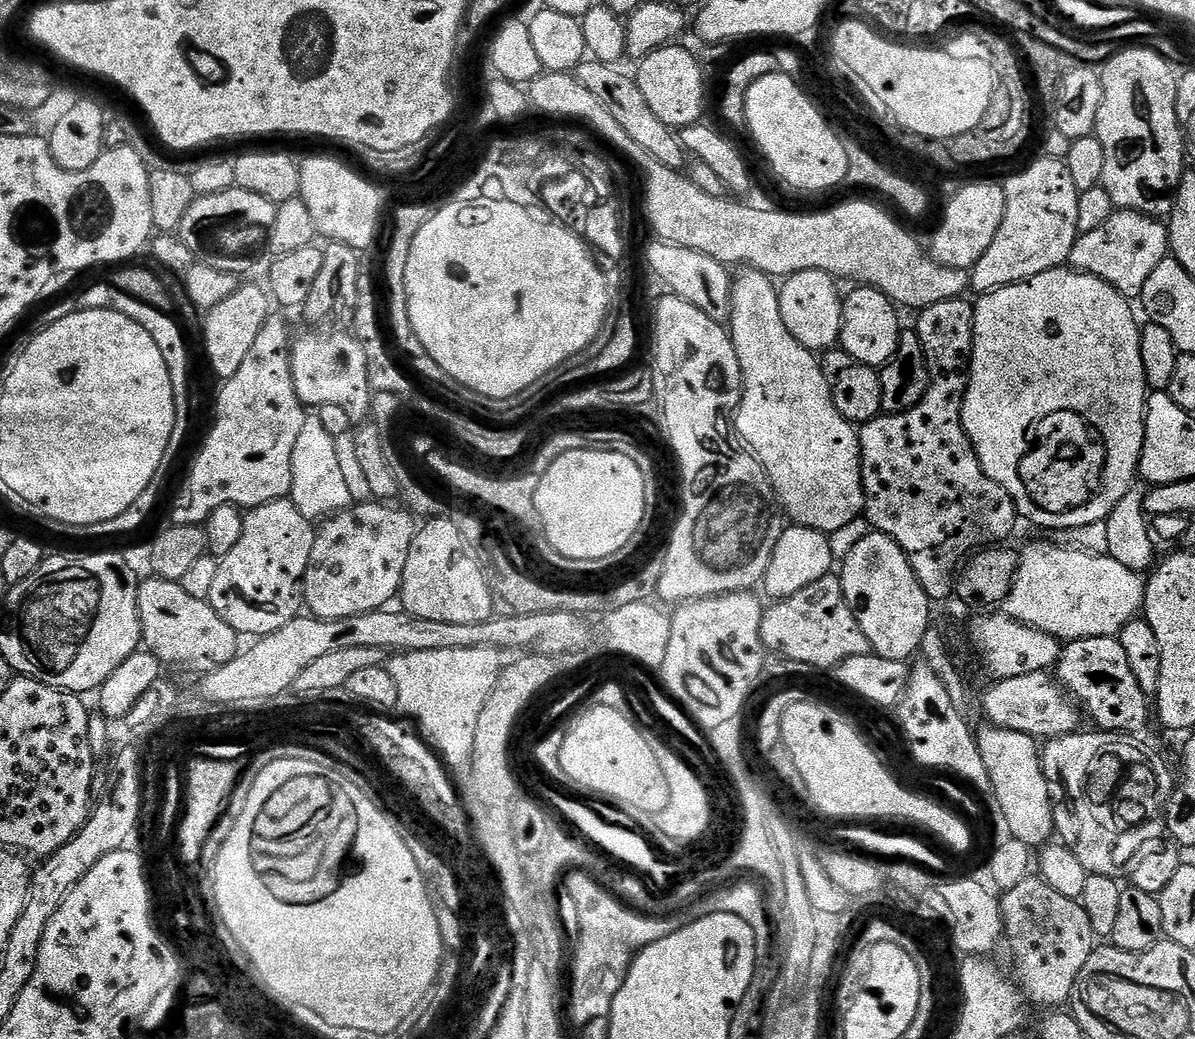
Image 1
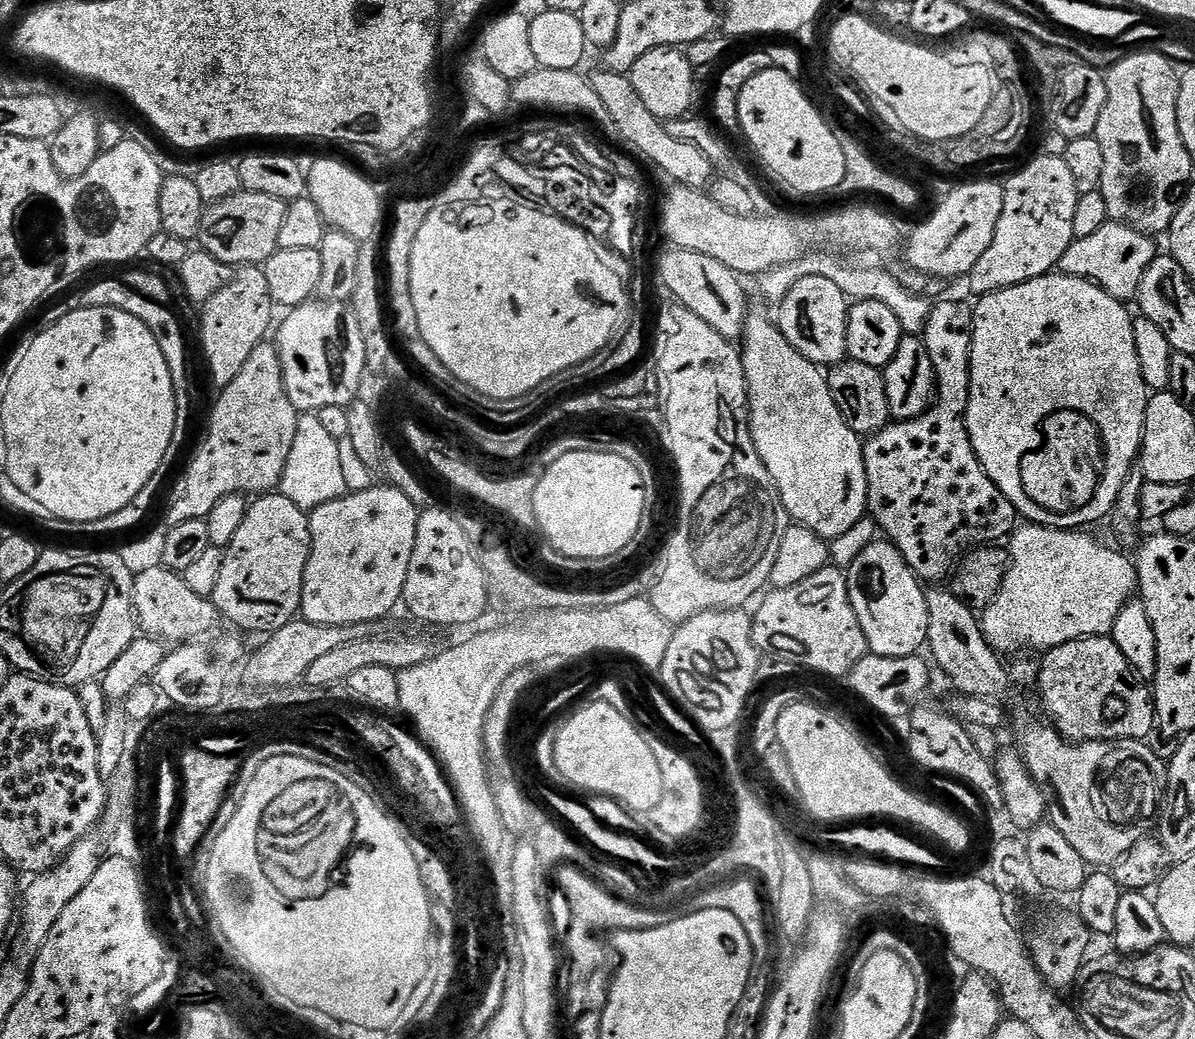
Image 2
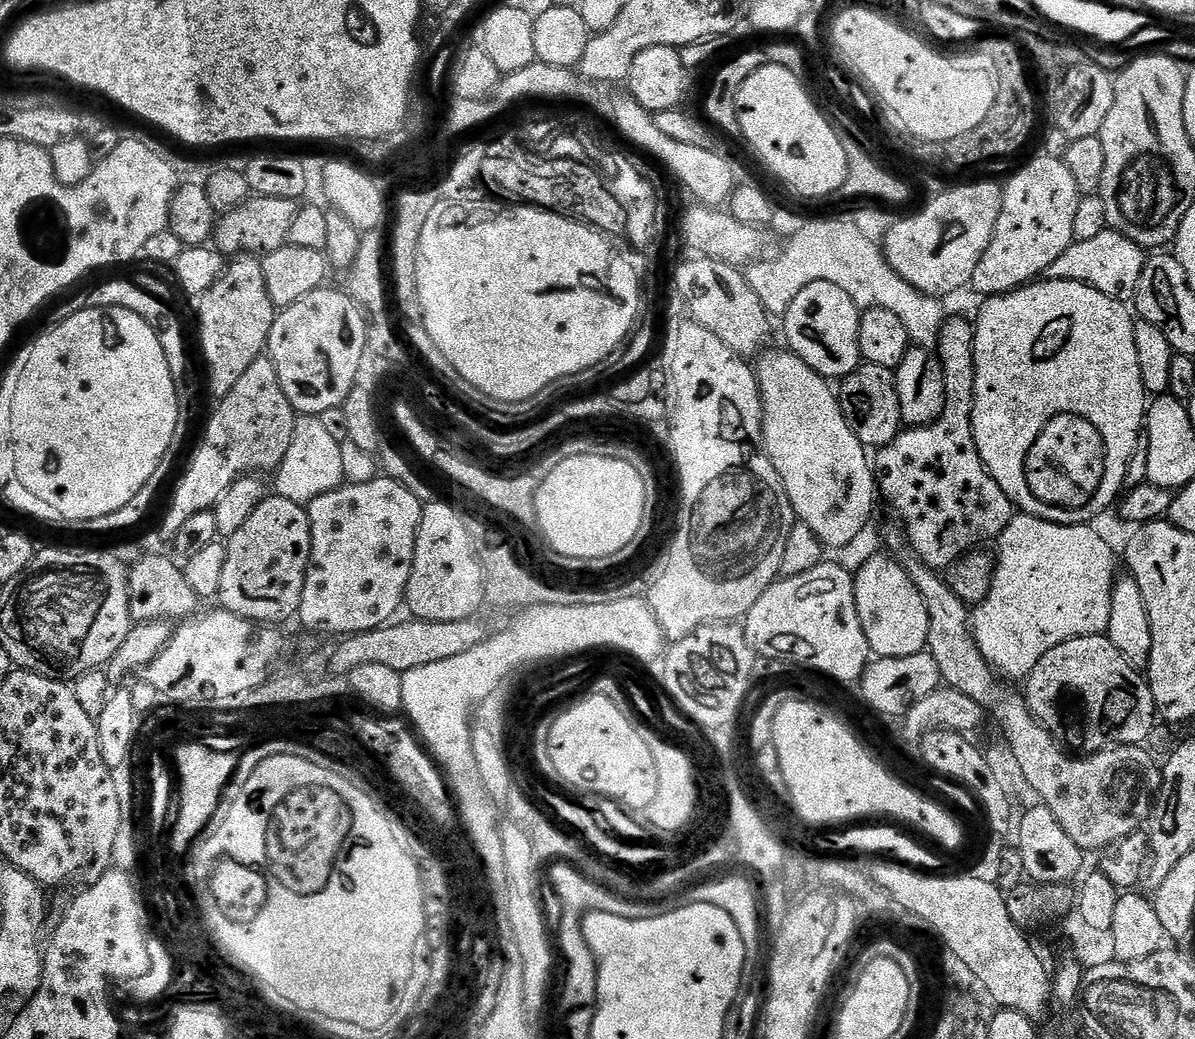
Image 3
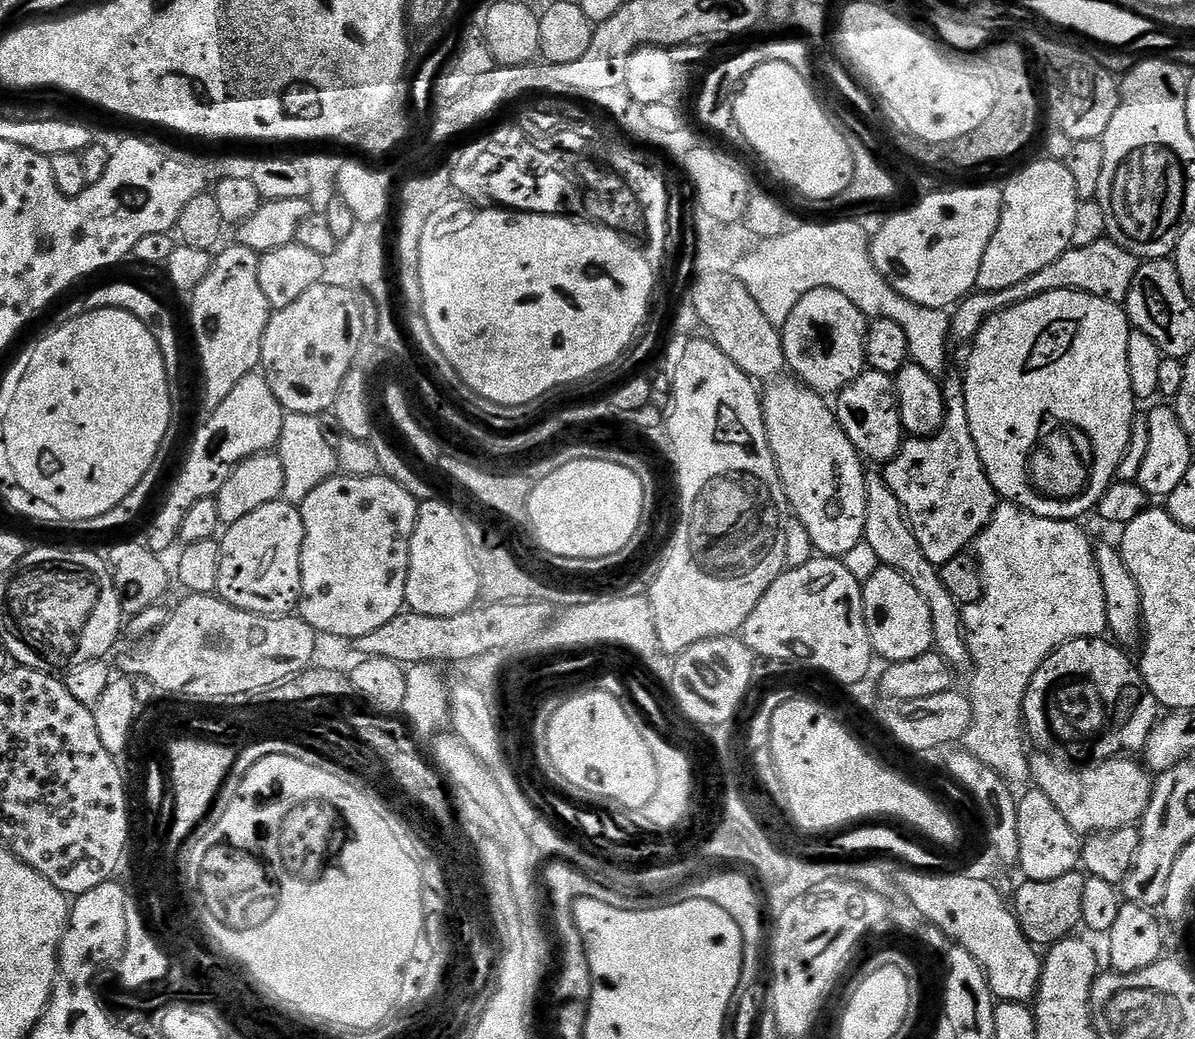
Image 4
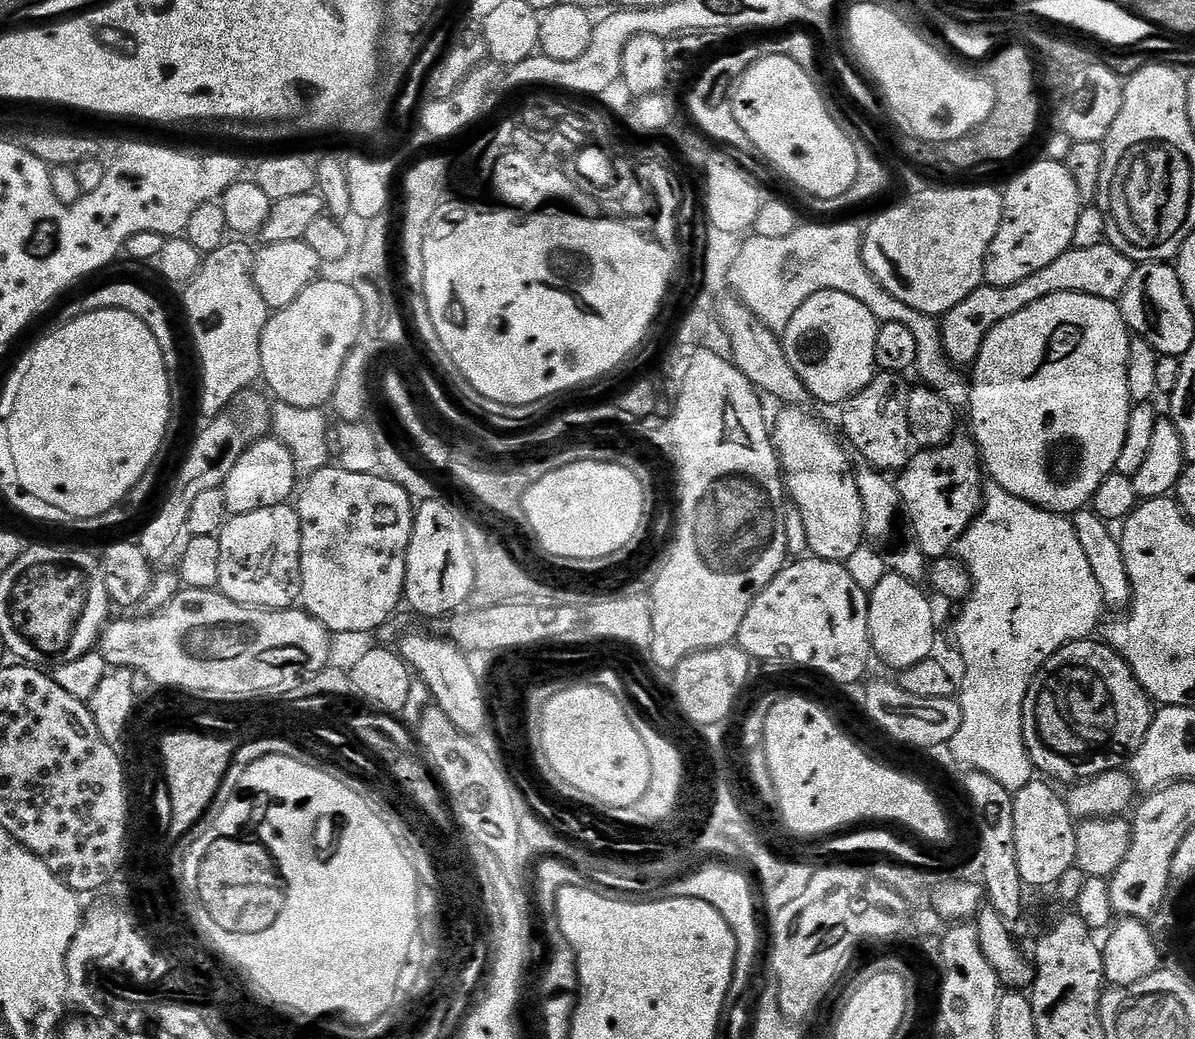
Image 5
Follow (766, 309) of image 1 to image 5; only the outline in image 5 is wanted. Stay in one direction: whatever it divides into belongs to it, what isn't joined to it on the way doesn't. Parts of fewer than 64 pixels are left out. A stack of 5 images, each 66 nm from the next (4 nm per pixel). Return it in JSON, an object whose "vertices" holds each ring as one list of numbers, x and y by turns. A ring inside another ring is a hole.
{"vertices":[[787,406,779,409,781,412,777,414,776,420,774,416,774,427,771,429,770,435,772,443,776,445,776,454,780,458,780,466,784,477,784,486,787,495,790,497,791,503,798,506,798,510,802,514,802,523,806,526,806,538,808,539,808,552,817,560,834,560,837,562,846,562,850,558,850,554,854,554,854,550,858,550,865,543,864,534,864,511,862,510,862,498,858,494,858,482,854,482,854,474,852,473,852,460,850,456,844,453,845,445,839,439,835,440,818,421,811,415,811,411,802,408,789,408]]}

